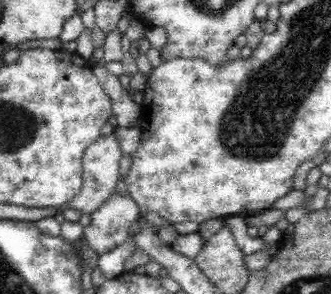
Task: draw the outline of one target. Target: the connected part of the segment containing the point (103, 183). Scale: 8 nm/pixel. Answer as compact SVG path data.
M115 129L107 135L102 134L87 147L82 158L83 184L79 194L67 203L68 207L81 213L96 211L115 191L122 157Z

